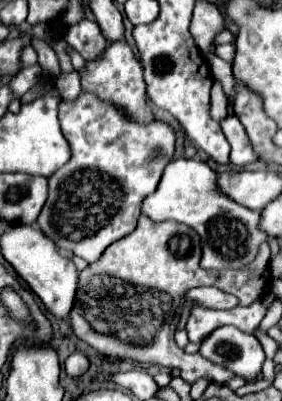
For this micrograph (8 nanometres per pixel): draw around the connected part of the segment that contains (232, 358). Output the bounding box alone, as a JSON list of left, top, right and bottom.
[199,326,265,384]

